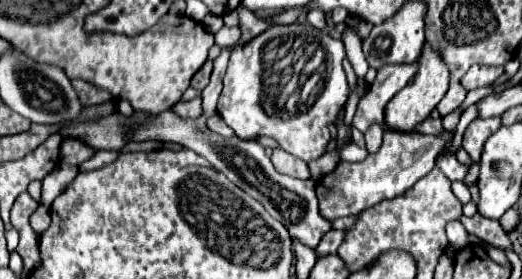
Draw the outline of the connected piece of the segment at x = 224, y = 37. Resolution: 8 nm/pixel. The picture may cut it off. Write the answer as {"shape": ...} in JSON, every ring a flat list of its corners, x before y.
{"shape":[[221,28,217,34,215,34,215,44,221,46,221,48,227,48,227,46,233,46,241,36,241,30,239,28]]}

